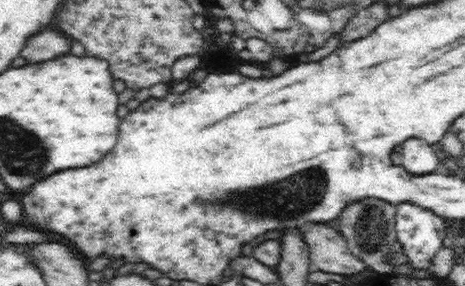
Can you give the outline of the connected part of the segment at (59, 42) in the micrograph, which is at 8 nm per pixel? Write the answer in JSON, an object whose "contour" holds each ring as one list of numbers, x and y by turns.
{"contour":[[39,32,37,36,31,36,25,42,25,48,21,50,21,58,35,64,35,62,43,62,65,52,69,52,67,38,59,36,57,32]]}

